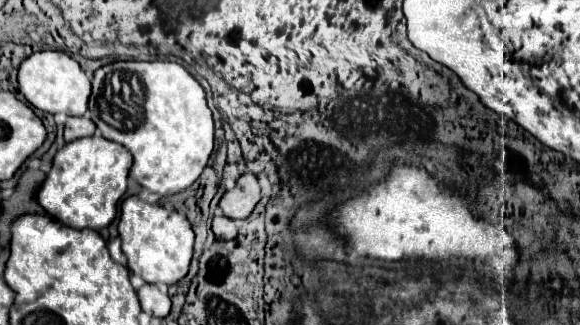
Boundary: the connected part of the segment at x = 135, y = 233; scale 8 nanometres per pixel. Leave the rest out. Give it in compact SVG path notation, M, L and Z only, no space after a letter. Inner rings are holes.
M129 196L121 206L119 236L123 242L123 254L133 274L141 276L149 284L177 284L189 272L193 258L193 240L189 220L177 210L167 210L161 204L149 204L139 196Z

